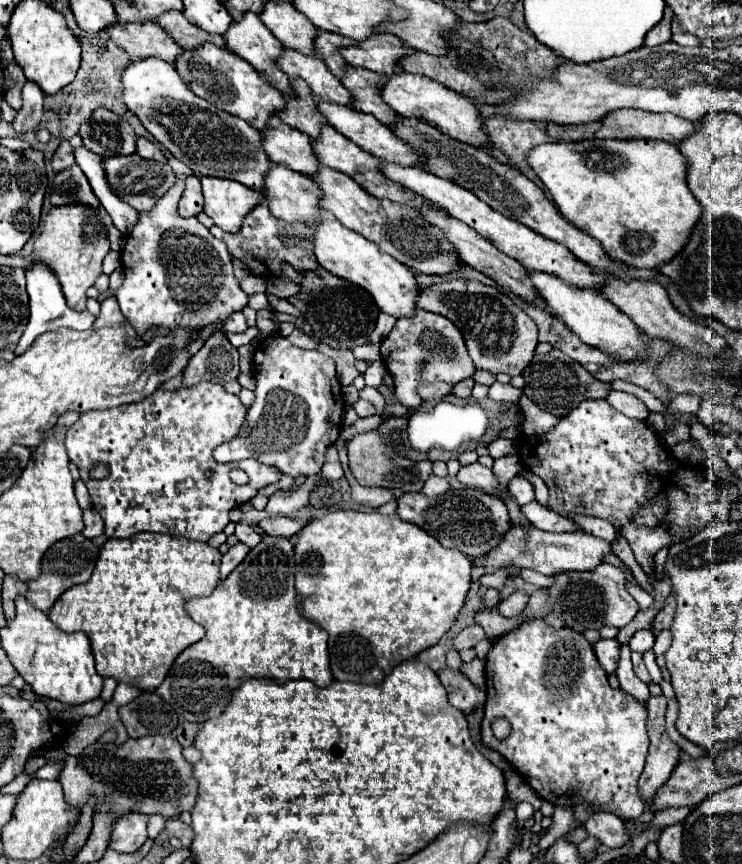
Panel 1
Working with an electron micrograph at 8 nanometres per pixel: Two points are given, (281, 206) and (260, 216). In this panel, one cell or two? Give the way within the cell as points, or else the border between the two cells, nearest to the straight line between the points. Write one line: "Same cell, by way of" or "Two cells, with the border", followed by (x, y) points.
Two cells, with the border (265, 201), (268, 202), (270, 210), (272, 211), (273, 215), (276, 215), (276, 218), (281, 218), (286, 222), (305, 222)

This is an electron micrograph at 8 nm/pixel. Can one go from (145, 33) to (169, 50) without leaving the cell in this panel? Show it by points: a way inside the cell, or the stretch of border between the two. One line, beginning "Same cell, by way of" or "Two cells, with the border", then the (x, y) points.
Same cell, by way of (153, 45)

